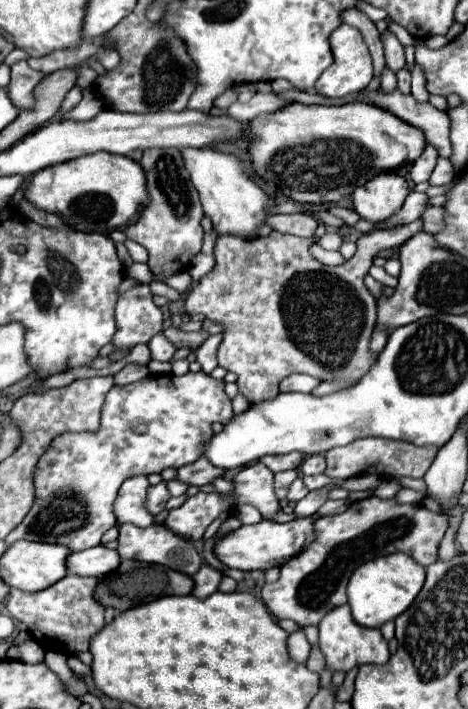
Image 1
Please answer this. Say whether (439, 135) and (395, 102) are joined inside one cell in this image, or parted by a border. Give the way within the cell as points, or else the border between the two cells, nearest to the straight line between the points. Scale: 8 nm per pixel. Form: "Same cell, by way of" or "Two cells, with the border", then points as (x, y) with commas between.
Same cell, by way of (417, 120)

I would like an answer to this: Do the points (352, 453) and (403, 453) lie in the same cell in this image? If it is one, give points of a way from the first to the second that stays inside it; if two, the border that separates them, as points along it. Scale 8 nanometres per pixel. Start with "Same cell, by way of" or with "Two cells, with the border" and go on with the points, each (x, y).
Same cell, by way of (378, 452)

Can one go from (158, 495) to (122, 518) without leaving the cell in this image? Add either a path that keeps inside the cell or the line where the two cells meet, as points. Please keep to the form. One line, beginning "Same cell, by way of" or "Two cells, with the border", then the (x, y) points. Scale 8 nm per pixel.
Two cells, with the border (150, 486), (147, 492), (146, 503), (149, 512), (151, 512), (151, 514), (153, 514), (154, 517)

